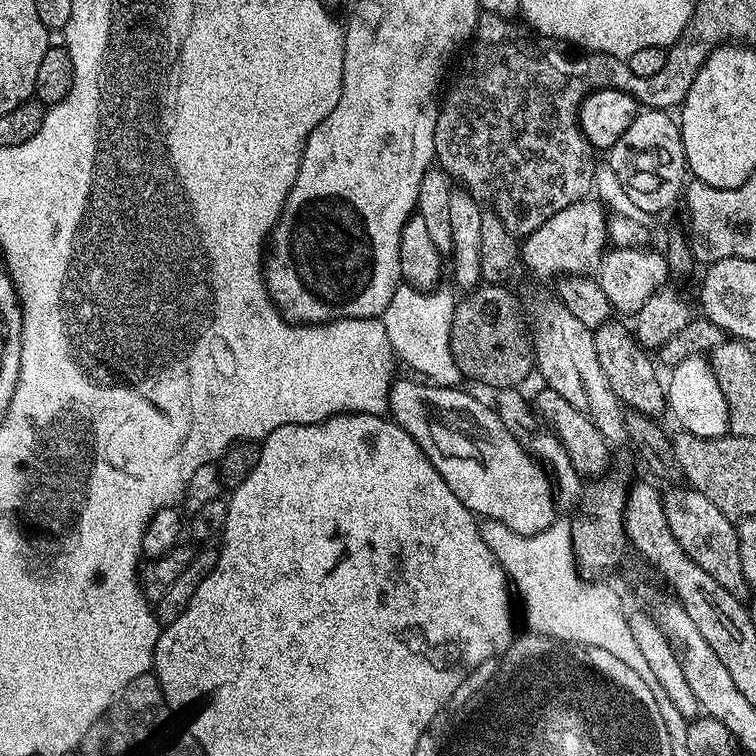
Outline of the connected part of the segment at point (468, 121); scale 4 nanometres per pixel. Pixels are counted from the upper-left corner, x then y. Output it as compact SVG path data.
M481 11L479 18L477 18L476 30L472 33L467 48L468 53L465 54L464 61L461 62L460 69L457 70L456 77L453 78L452 85L449 86L448 93L444 96L444 101L442 101L442 96L437 107L434 130L436 162L445 173L452 177L453 181L471 193L478 202L491 202L490 206L493 212L499 216L505 228L512 235L523 238L536 230L538 226L542 226L542 223L548 221L554 214L558 214L559 210L564 210L566 206L585 199L593 191L596 150L585 139L580 128L580 104L587 93L601 88L604 80L612 80L612 68L604 68L604 64L600 64L600 60L608 60L610 54L577 50L575 47L565 44L563 40L540 35L539 32L529 28L527 23L521 22L519 19L490 14L486 11Z

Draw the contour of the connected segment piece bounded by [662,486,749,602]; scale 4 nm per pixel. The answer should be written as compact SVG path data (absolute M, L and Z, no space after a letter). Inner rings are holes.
M672 486L669 492L663 493L664 509L666 510L666 522L670 522L670 534L674 534L674 538L678 538L678 546L682 546L682 550L691 558L698 566L702 566L702 570L706 570L706 574L710 574L710 578L714 578L714 582L718 582L718 586L722 586L722 590L730 590L730 594L734 594L734 598L738 598L741 602L749 599L749 588L747 580L742 570L742 557L739 553L739 534L737 525L729 520L710 502L706 495L700 494L694 488L689 486Z

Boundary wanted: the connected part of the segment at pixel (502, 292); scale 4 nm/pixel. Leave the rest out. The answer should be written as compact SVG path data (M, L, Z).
M481 283L479 286L471 289L467 293L468 296L465 300L461 299L456 305L454 310L454 318L452 319L452 325L450 326L450 350L454 354L454 362L458 366L461 377L467 378L468 376L472 380L477 380L480 384L485 384L488 388L496 388L495 390L503 390L506 388L519 389L520 383L527 378L528 375L533 375L534 372L534 349L532 347L532 337L530 335L529 325L526 323L526 316L520 313L520 304L516 301L514 293L508 289L503 283Z

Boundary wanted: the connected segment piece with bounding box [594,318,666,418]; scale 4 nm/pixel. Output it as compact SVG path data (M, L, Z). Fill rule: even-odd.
M616 318L608 319L608 321L605 322L605 324L602 324L602 325L600 325L599 328L595 329L594 350L598 354L598 363L600 363L602 365L602 374L606 374L606 382L610 382L610 390L614 390L614 394L617 396L618 399L620 399L621 404L623 404L625 407L628 407L629 409L640 412L642 416L651 416L651 417L656 418L656 417L660 416L660 414L659 414L660 411L662 411L662 410L665 411L666 388L665 388L665 385L662 383L662 376L661 376L661 380L660 380L659 374L656 373L657 365L654 363L654 360L653 360L654 365L652 365L652 360L650 357L648 357L651 355L649 355L649 353L646 351L646 349L641 346L639 339L637 339L637 337L635 335L633 335L633 333L630 331L630 328L629 328L629 332L630 333L628 333L627 326L624 324L619 324L619 322L616 321Z

